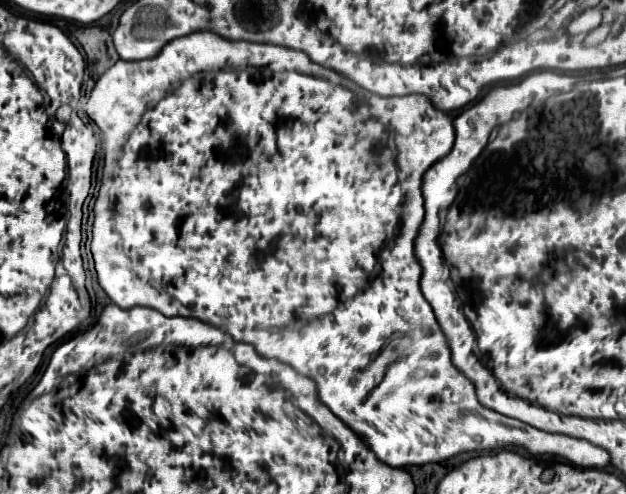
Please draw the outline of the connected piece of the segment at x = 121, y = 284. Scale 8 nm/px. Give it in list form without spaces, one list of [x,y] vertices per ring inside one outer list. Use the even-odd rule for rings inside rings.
[[[194,32],[194,34],[190,34],[190,36],[184,36],[184,38],[176,38],[176,40],[172,40],[172,42],[170,42],[170,44],[166,44],[166,46],[164,46],[164,48],[162,48],[162,52],[160,52],[160,54],[158,54],[158,56],[156,56],[156,58],[150,58],[150,60],[140,60],[140,62],[124,62],[124,60],[118,60],[118,62],[116,62],[116,64],[114,64],[114,66],[112,66],[112,68],[110,68],[110,70],[108,70],[108,72],[106,72],[106,74],[102,74],[102,76],[100,76],[100,78],[98,78],[98,82],[96,82],[96,86],[94,86],[94,90],[92,90],[92,91],[91,91],[91,93],[90,93],[90,98],[88,98],[88,102],[86,102],[86,114],[88,114],[88,116],[90,116],[90,118],[92,118],[92,120],[94,120],[94,122],[96,122],[96,126],[98,126],[98,128],[100,128],[100,132],[102,132],[102,138],[104,138],[104,152],[105,152],[105,153],[104,153],[104,160],[103,160],[103,178],[102,178],[102,180],[101,180],[101,182],[102,182],[102,184],[101,184],[101,187],[100,187],[100,190],[99,190],[99,192],[98,192],[98,196],[97,196],[97,198],[96,198],[96,201],[95,201],[95,204],[94,204],[94,212],[96,212],[96,220],[94,220],[94,230],[92,230],[92,234],[94,234],[94,236],[92,236],[92,254],[94,254],[94,262],[96,262],[96,272],[98,272],[98,282],[100,282],[100,286],[102,286],[102,288],[104,288],[104,292],[106,292],[106,294],[108,294],[108,296],[110,296],[110,300],[112,300],[112,302],[114,302],[114,304],[118,304],[118,306],[120,306],[120,308],[132,308],[132,306],[148,306],[148,308],[154,308],[154,310],[158,310],[158,312],[162,312],[162,314],[164,314],[164,316],[194,316],[194,318],[198,318],[198,320],[202,320],[202,322],[208,322],[208,324],[214,324],[214,326],[220,326],[220,328],[224,328],[224,331],[225,331],[225,332],[227,332],[227,333],[228,333],[228,334],[229,334],[229,335],[230,335],[230,336],[231,336],[231,337],[232,337],[232,338],[233,338],[233,340],[234,340],[234,341],[236,341],[236,342],[245,342],[245,343],[249,343],[249,344],[252,344],[252,345],[253,345],[253,346],[254,346],[254,347],[255,347],[255,349],[256,349],[256,351],[257,351],[257,352],[258,352],[258,353],[259,353],[259,354],[262,354],[262,356],[266,356],[266,358],[276,358],[276,360],[280,360],[280,362],[284,362],[284,364],[290,364],[290,366],[292,366],[292,368],[294,368],[294,370],[298,370],[298,372],[302,372],[302,374],[304,374],[304,376],[308,376],[308,378],[312,378],[312,380],[314,380],[314,382],[316,382],[316,386],[318,386],[318,396],[320,396],[320,400],[322,400],[322,402],[324,402],[324,404],[326,404],[326,406],[328,406],[328,408],[330,408],[330,410],[332,410],[332,412],[334,412],[334,414],[336,414],[336,416],[338,416],[338,418],[340,418],[340,420],[342,420],[342,422],[346,422],[346,424],[348,424],[348,426],[350,426],[350,428],[352,428],[352,430],[356,430],[356,434],[360,434],[360,436],[362,436],[362,438],[364,438],[364,442],[366,442],[366,444],[368,444],[368,446],[370,446],[370,450],[372,450],[372,452],[374,452],[374,454],[376,454],[376,456],[378,456],[378,458],[380,458],[380,460],[382,460],[382,462],[386,462],[386,464],[388,464],[388,466],[412,466],[412,464],[428,464],[428,462],[444,462],[444,460],[448,460],[448,458],[452,458],[452,456],[456,456],[456,454],[462,454],[462,452],[474,452],[474,450],[494,450],[494,448],[508,448],[508,446],[520,446],[520,448],[524,448],[524,450],[526,450],[526,452],[528,452],[528,454],[532,454],[532,456],[542,456],[542,454],[552,454],[552,456],[560,456],[560,458],[566,458],[566,460],[568,460],[568,462],[570,462],[570,464],[574,464],[574,466],[580,466],[580,468],[604,468],[604,466],[606,466],[606,464],[608,464],[608,452],[604,452],[604,450],[602,450],[602,448],[598,448],[598,446],[594,446],[594,444],[590,444],[590,442],[586,442],[586,440],[578,440],[578,438],[570,438],[570,436],[564,436],[564,434],[548,434],[548,432],[542,432],[542,430],[538,430],[538,428],[532,428],[532,426],[528,426],[528,424],[524,424],[524,422],[520,422],[520,420],[514,420],[514,418],[508,418],[508,416],[504,416],[504,414],[498,414],[498,412],[494,412],[494,410],[488,410],[488,408],[484,408],[484,406],[482,406],[482,404],[480,404],[480,402],[478,402],[478,398],[476,398],[476,394],[474,394],[474,388],[472,388],[472,382],[470,382],[470,380],[468,380],[468,378],[466,378],[466,376],[464,376],[464,374],[460,374],[460,372],[458,372],[458,370],[456,370],[456,368],[454,368],[454,366],[452,366],[452,362],[450,362],[450,350],[448,350],[448,344],[446,344],[446,338],[444,338],[444,334],[442,334],[442,332],[440,332],[440,326],[438,326],[438,322],[436,322],[436,318],[434,318],[434,312],[432,312],[432,308],[430,308],[430,304],[428,304],[428,302],[426,302],[426,298],[424,298],[424,296],[422,296],[422,292],[420,292],[420,272],[422,272],[422,270],[420,270],[420,266],[418,266],[418,260],[416,260],[416,256],[414,256],[414,238],[416,238],[416,234],[418,234],[418,228],[420,228],[420,224],[422,224],[422,218],[424,218],[424,200],[422,200],[422,190],[421,190],[421,186],[422,186],[422,176],[424,176],[424,172],[426,172],[426,170],[428,170],[428,168],[430,168],[430,166],[432,166],[432,164],[436,164],[436,162],[438,162],[438,160],[440,160],[440,158],[444,158],[444,156],[446,156],[446,154],[448,154],[448,152],[450,152],[450,150],[452,150],[452,144],[454,144],[454,128],[452,128],[452,118],[450,118],[450,116],[448,116],[448,114],[442,114],[442,112],[440,112],[440,110],[436,110],[436,108],[434,108],[434,106],[432,106],[432,104],[430,104],[430,100],[428,100],[428,98],[426,98],[426,96],[420,96],[420,94],[408,94],[408,96],[394,96],[394,98],[382,98],[382,96],[376,96],[376,94],[370,94],[370,92],[366,92],[366,91],[363,91],[363,90],[361,90],[361,89],[362,89],[362,88],[360,88],[360,87],[359,87],[359,86],[357,86],[357,85],[356,85],[356,84],[350,84],[350,82],[348,82],[348,79],[347,79],[347,78],[345,78],[345,77],[344,77],[344,76],[342,76],[342,75],[340,75],[340,74],[336,74],[336,72],[332,72],[332,70],[328,70],[328,68],[322,68],[322,66],[318,66],[318,64],[314,64],[314,62],[312,62],[312,60],[310,60],[310,58],[308,58],[308,56],[306,56],[306,54],[302,54],[302,52],[296,52],[296,50],[288,50],[288,48],[282,48],[282,46],[270,46],[270,44],[254,44],[254,42],[232,42],[232,40],[226,40],[226,38],[222,38],[222,36],[218,36],[218,34],[208,34],[208,32]],[[350,90],[354,90],[354,92],[360,92],[360,93],[364,93],[364,98],[366,98],[366,102],[368,102],[368,106],[370,106],[370,112],[372,112],[372,114],[376,114],[376,118],[378,118],[378,120],[384,120],[384,118],[388,118],[388,122],[390,122],[390,128],[392,128],[392,130],[394,130],[394,144],[396,144],[396,150],[398,150],[398,156],[396,156],[396,164],[394,164],[394,160],[388,160],[388,156],[386,156],[386,154],[388,154],[388,152],[386,152],[386,128],[382,128],[382,124],[380,124],[380,122],[378,122],[378,120],[376,120],[376,118],[372,118],[372,116],[370,116],[370,112],[368,112],[368,110],[366,110],[366,106],[364,106],[364,108],[360,108],[360,106],[358,106],[358,104],[356,104],[356,102],[362,102],[362,100],[364,100],[364,98],[356,98],[356,100],[354,100],[354,94],[352,94],[352,92],[350,92]],[[146,102],[148,102],[148,104],[150,104],[150,102],[154,102],[154,106],[152,106],[152,108],[150,108],[150,110],[146,110],[146,112],[144,112],[144,108],[146,108]],[[318,294],[320,294],[320,296],[326,296],[326,294],[334,294],[334,298],[336,298],[336,300],[344,300],[344,298],[348,298],[348,302],[338,302],[338,304],[336,304],[336,308],[334,308],[334,310],[332,310],[332,312],[330,312],[330,314],[327,314],[327,310],[326,310],[326,312],[324,312],[324,314],[320,314],[320,316],[316,316],[316,318],[306,318],[306,314],[302,314],[302,308],[304,308],[304,306],[306,306],[306,304],[308,304],[308,298],[310,298],[310,296],[318,296]],[[422,356],[424,356],[424,358],[428,358],[428,360],[430,360],[430,362],[432,362],[432,372],[430,372],[430,374],[426,374],[426,380],[424,380],[424,382],[414,382],[414,380],[408,380],[408,382],[406,382],[406,384],[410,384],[410,386],[408,386],[408,388],[392,388],[392,390],[386,390],[386,396],[384,396],[384,392],[382,392],[382,388],[380,388],[380,380],[382,380],[382,376],[384,376],[384,372],[382,372],[382,370],[386,370],[386,368],[388,368],[388,364],[390,364],[390,362],[394,362],[394,360],[398,360],[398,358],[400,358],[400,360],[406,360],[406,358],[422,358]]]

